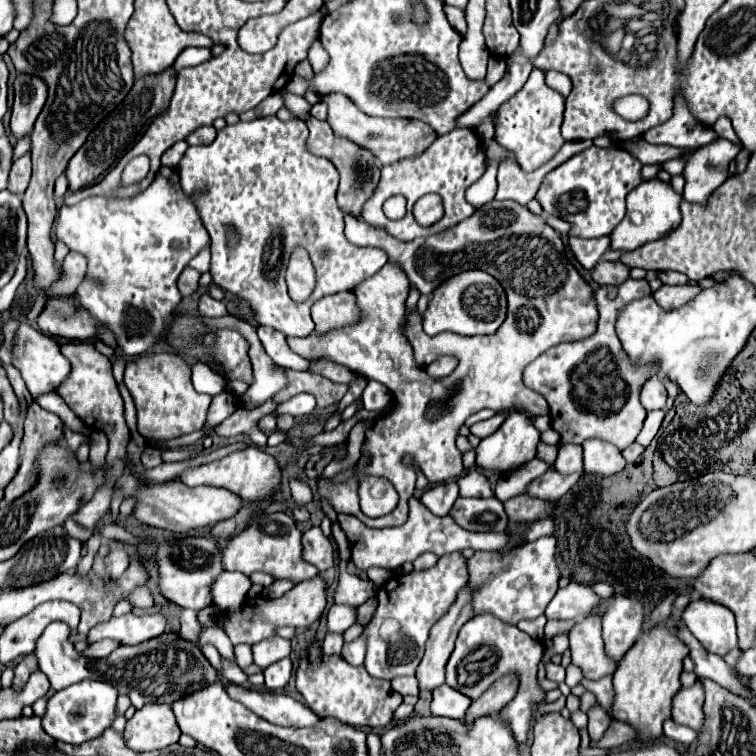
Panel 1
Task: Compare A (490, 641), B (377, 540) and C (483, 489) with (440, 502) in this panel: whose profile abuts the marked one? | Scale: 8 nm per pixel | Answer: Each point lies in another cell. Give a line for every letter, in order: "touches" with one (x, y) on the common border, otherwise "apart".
A: apart
B: touches (431, 511)
C: touches (458, 486)

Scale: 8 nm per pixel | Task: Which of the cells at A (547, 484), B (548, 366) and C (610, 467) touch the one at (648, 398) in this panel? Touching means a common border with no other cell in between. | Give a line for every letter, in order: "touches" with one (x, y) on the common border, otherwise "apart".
A: apart
B: touches (639, 394)
C: apart

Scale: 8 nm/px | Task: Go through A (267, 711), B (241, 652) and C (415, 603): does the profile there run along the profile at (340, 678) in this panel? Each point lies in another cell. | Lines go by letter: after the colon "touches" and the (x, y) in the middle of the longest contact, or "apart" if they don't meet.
A: touches (312, 711)
B: apart
C: touches (373, 676)

